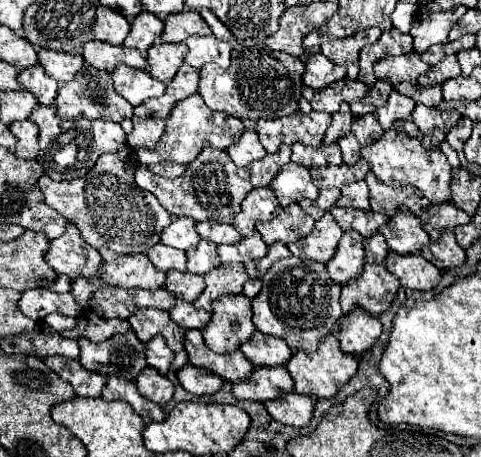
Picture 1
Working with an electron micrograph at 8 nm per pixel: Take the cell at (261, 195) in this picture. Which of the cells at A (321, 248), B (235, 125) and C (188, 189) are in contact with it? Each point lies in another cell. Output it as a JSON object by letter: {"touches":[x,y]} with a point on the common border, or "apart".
{"A":"apart","B":"apart","C":{"touches":[240,205]}}

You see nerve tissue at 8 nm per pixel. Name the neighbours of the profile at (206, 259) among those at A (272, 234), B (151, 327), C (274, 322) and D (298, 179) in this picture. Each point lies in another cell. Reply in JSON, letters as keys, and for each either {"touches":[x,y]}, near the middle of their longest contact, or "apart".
{"A":"apart","B":"apart","C":"apart","D":"apart"}

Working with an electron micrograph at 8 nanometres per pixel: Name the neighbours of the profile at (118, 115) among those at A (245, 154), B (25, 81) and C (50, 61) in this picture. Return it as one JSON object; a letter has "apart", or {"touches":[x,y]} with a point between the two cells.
{"A":"apart","B":{"touches":[57,93]},"C":{"touches":[75,75]}}

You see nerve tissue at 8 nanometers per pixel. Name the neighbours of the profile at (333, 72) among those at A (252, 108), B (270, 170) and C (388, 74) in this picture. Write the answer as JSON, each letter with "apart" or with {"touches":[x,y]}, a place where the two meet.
{"A":{"touches":[303,73]},"B":"apart","C":"apart"}

